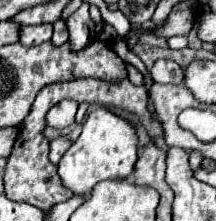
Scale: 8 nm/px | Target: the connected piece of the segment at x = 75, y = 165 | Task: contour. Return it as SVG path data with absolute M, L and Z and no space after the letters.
M95 108L87 114L81 136L59 160L59 176L63 184L73 190L73 194L89 196L97 182L129 178L133 174L133 166L137 162L137 142L137 132L125 118L105 108Z

